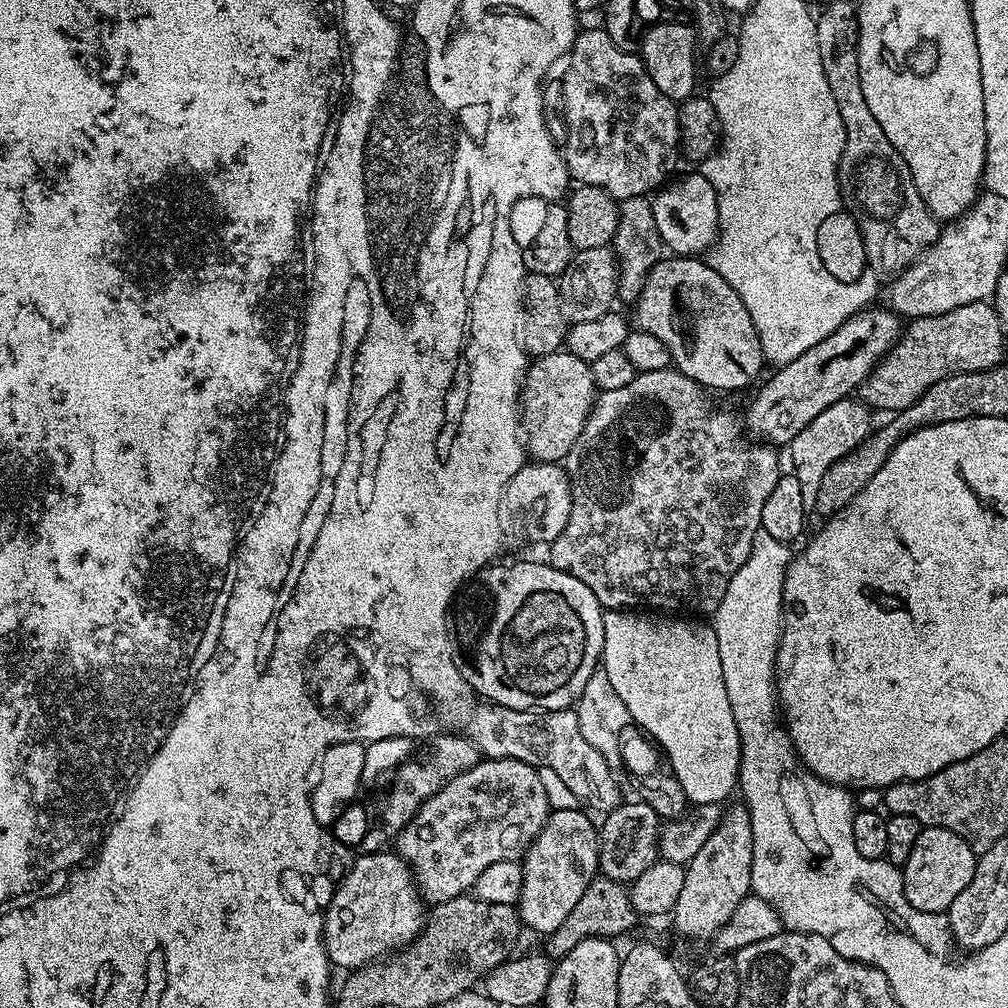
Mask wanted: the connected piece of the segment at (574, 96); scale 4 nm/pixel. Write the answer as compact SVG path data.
M603 27L577 31L566 63L564 124L568 127L568 141L562 144L562 155L568 163L571 179L606 190L617 202L655 193L669 179L668 171L675 166L676 156L678 160L680 123L677 101L666 98L666 94L654 86L654 78L650 78L639 55L614 46Z

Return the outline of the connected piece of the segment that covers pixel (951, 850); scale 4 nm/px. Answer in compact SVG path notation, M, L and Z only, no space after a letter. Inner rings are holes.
M921 827L918 842L914 842L910 858L906 858L902 865L906 902L910 902L914 910L947 913L954 898L958 898L958 894L970 886L977 859L974 849L962 838L958 838L958 834L945 828Z

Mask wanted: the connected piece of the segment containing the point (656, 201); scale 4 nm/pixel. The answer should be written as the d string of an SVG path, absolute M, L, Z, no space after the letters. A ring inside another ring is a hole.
M696 170L692 172L661 187L651 199L660 239L675 255L696 256L705 253L719 235L717 195L704 175Z

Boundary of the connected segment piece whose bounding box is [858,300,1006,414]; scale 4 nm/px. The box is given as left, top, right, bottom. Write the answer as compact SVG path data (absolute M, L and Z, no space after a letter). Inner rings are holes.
M979 300L978 302L970 302L966 306L958 306L958 310L950 310L946 314L941 316L918 316L911 321L912 324L903 329L900 334L899 340L896 341L896 345L880 359L876 364L875 370L870 373L863 384L860 385L858 389L858 396L863 403L867 404L869 409L877 410L876 408L881 408L882 411L888 412L886 414L895 414L902 411L906 407L910 407L920 395L925 394L926 390L929 390L930 386L933 386L936 382L941 382L944 378L950 375L956 375L959 372L968 371L984 371L987 368L992 368L996 365L1005 363L1006 356L1004 356L1004 336L1006 336L1006 329L1000 325L1000 316L996 312L995 307L991 303Z

